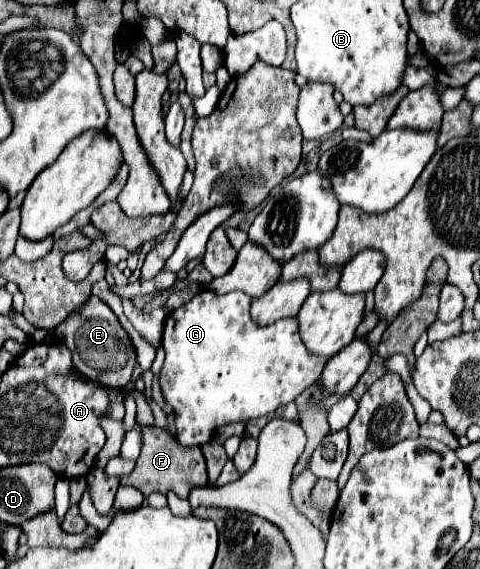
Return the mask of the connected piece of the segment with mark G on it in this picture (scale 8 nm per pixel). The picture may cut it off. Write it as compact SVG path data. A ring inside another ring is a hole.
M204 290L188 300L184 306L172 310L166 318L162 334L162 348L166 352L166 360L160 370L160 388L166 404L174 408L176 440L184 448L202 446L206 444L206 440L214 440L216 430L226 424L248 422L252 418L274 414L276 408L296 400L322 374L326 358L314 356L306 350L298 334L296 318L284 318L260 328L250 320L250 300L252 298L244 292L228 292L220 296Z

